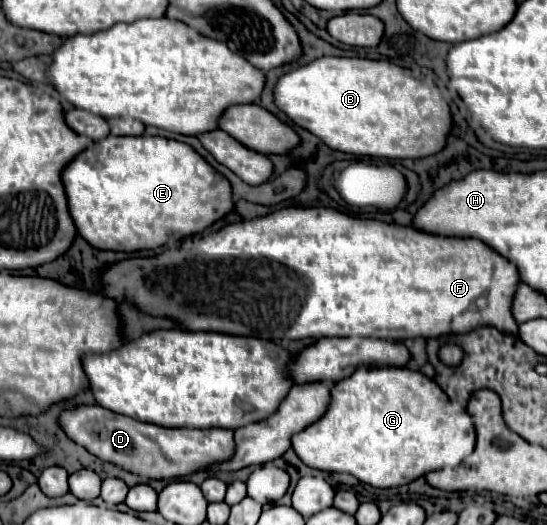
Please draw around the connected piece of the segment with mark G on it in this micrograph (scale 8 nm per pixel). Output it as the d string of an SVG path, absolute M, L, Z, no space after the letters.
M357 368L349 378L331 388L331 402L325 414L291 438L299 460L323 472L347 472L373 488L393 488L413 482L415 478L443 468L457 466L475 448L475 430L469 414L457 404L447 404L447 394L431 378L409 368Z

